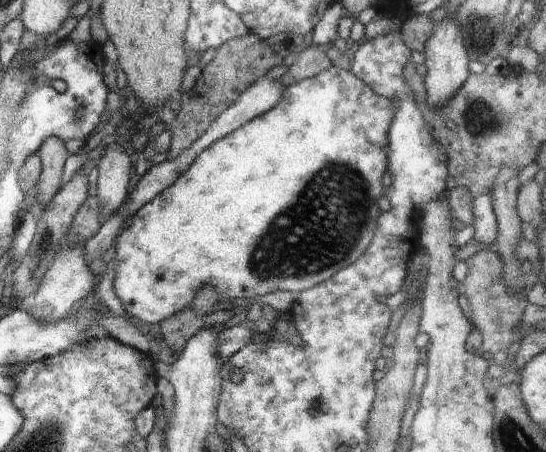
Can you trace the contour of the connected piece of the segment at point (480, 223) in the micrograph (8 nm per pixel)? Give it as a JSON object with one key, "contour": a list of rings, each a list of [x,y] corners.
{"contour":[[[491,192],[479,193],[474,196],[474,239],[493,244],[498,235],[498,224],[494,213],[494,198]]]}

